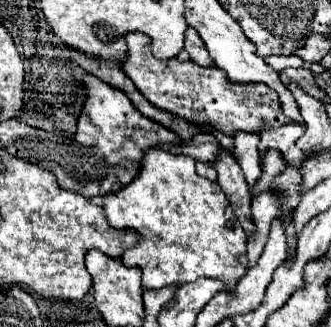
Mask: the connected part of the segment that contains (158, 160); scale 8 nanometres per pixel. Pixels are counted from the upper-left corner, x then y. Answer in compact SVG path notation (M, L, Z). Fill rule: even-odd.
M149 148L143 156L137 176L131 184L123 186L117 192L103 196L105 218L113 228L131 228L140 238L133 248L129 248L121 262L125 266L139 266L143 272L143 288L163 288L171 284L195 282L197 278L219 278L227 284L229 290L235 288L237 280L245 274L245 242L247 234L235 218L227 196L219 184L203 178L195 172L195 160L185 154L171 154L165 148Z

